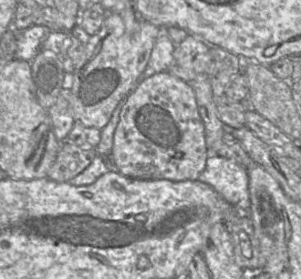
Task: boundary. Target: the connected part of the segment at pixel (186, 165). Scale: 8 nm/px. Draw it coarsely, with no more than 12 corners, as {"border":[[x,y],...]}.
{"border":[[169,71],[126,97],[107,161],[133,179],[198,180],[196,96]]}

